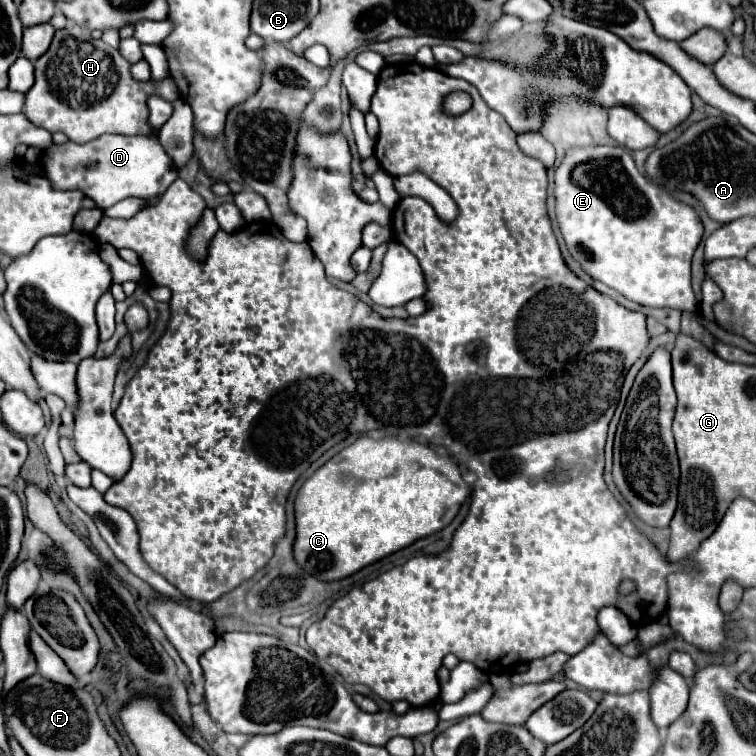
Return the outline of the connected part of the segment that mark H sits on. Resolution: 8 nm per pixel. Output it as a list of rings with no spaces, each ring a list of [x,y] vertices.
[[[78,25],[56,31],[50,49],[34,63],[34,73],[36,83],[26,93],[24,115],[50,133],[62,131],[74,143],[88,143],[104,133],[150,135],[146,99],[160,95],[172,103],[180,97],[170,77],[158,83],[134,81],[130,63],[116,49],[102,39],[94,39],[90,31]]]

